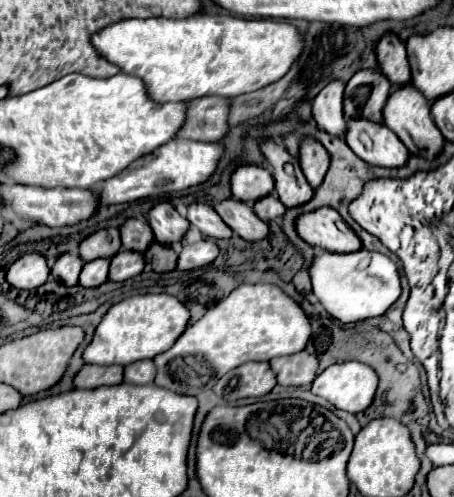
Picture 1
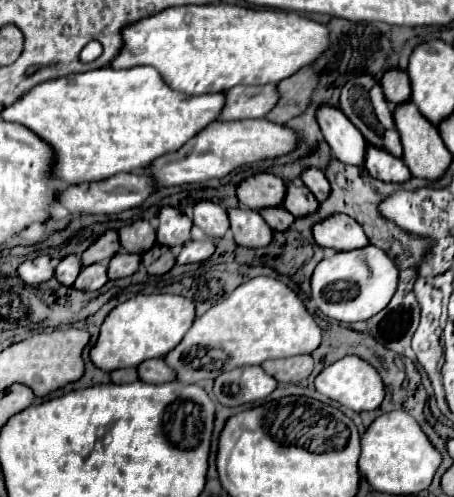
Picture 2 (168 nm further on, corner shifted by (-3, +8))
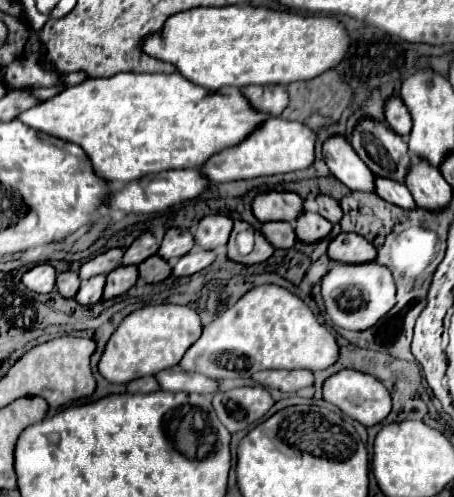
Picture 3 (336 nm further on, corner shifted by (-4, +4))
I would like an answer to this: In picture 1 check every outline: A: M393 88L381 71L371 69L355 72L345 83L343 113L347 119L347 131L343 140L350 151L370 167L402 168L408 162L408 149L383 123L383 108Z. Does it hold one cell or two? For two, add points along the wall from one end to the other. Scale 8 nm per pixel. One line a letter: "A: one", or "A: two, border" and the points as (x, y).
A: two, border (347, 119), (363, 118), (369, 122), (382, 123)

